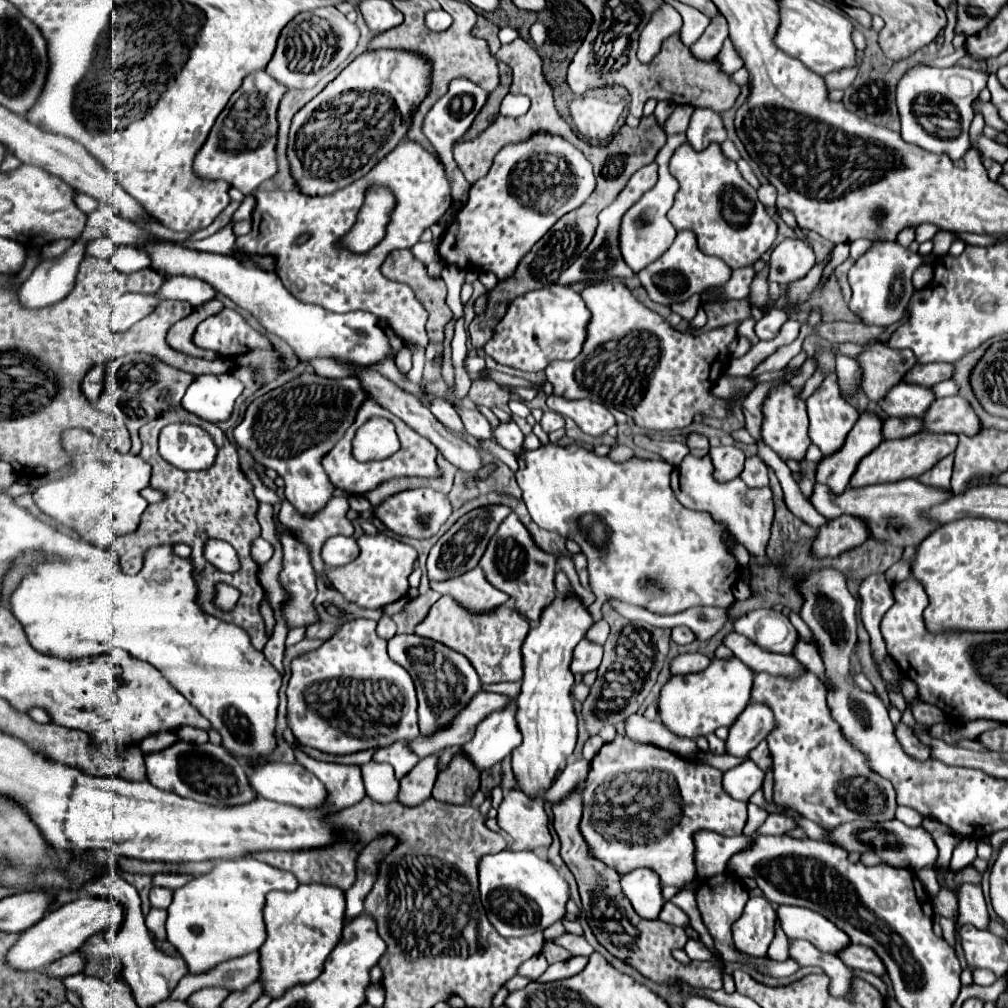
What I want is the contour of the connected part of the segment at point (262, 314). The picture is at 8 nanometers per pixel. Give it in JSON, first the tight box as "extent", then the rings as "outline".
{"extent":[140,241,390,365],"outline":[[[146,241],[140,249],[150,257],[154,271],[164,271],[166,275],[186,275],[202,279],[210,283],[218,293],[230,297],[238,307],[252,313],[268,333],[284,339],[294,349],[300,363],[310,363],[312,359],[328,357],[328,359],[344,359],[356,365],[372,365],[384,359],[390,351],[388,339],[378,327],[376,315],[366,311],[350,311],[338,315],[326,311],[320,305],[304,303],[282,285],[276,273],[244,267],[230,255],[196,251],[170,241]]]}

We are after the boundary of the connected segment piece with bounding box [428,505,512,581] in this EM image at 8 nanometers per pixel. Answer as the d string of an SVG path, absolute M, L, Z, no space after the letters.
M486 505L486 507L478 507L478 509L472 509L470 513L462 515L450 527L450 531L446 531L436 541L436 545L430 549L430 555L428 555L428 577L430 577L430 581L448 581L452 577L464 575L466 571L472 571L478 565L482 553L486 551L486 545L492 539L492 535L496 533L498 525L510 513L512 513L512 509L506 505Z

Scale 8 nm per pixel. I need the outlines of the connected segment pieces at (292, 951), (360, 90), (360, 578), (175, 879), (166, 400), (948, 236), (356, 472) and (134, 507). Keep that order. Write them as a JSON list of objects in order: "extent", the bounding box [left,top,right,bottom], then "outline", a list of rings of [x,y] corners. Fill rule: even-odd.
[{"extent":[260,885,344,999],"outline":[[[298,885],[296,891],[274,891],[266,895],[262,909],[266,921],[266,941],[260,947],[260,975],[264,995],[278,999],[296,985],[310,983],[322,973],[322,963],[342,937],[344,893],[330,885]]]},{"extent":[286,51,430,195],"outline":[[[366,51],[294,117],[286,157],[302,195],[330,195],[364,177],[406,135],[410,111],[428,91],[430,63],[410,51]]]},{"extent":[328,533,418,609],"outline":[[[382,533],[362,535],[358,539],[358,545],[360,545],[360,555],[358,559],[354,559],[354,563],[328,569],[328,579],[334,585],[334,589],[338,589],[346,601],[352,601],[360,607],[370,607],[370,609],[386,607],[398,601],[400,597],[404,597],[410,587],[408,575],[412,573],[414,561],[418,557],[416,549]]]},{"extent":[152,873,192,889],"outline":[[[158,873],[152,877],[154,887],[166,887],[166,889],[178,889],[186,885],[192,877],[190,875],[170,875],[170,873]]]},{"extent":[104,353,194,453],"outline":[[[142,353],[118,357],[108,363],[104,391],[114,399],[114,413],[122,413],[122,419],[126,421],[126,427],[134,441],[132,453],[140,451],[140,443],[138,443],[140,425],[146,425],[148,421],[164,415],[166,411],[180,407],[182,395],[186,393],[186,387],[192,383],[192,379],[194,377],[190,373],[178,371],[178,369],[174,369],[150,355],[142,355]]]},{"extent":[932,231,960,259],"outline":[[[938,231],[938,233],[934,235],[934,239],[932,239],[932,243],[934,243],[932,255],[934,255],[936,259],[944,257],[944,255],[948,253],[950,245],[952,245],[954,241],[958,241],[958,239],[960,239],[960,237],[958,237],[958,235],[954,235],[954,233],[950,233],[950,231]]]},{"extent":[322,399,442,497],"outline":[[[366,399],[366,403],[362,403],[362,407],[358,409],[358,415],[356,415],[356,421],[354,425],[346,431],[346,435],[338,441],[338,445],[326,453],[322,457],[322,467],[330,479],[330,483],[336,487],[336,489],[342,489],[344,493],[348,493],[350,497],[362,497],[366,495],[368,491],[376,489],[378,485],[382,485],[384,481],[390,481],[390,479],[396,479],[396,477],[432,477],[432,479],[438,479],[442,477],[442,471],[436,463],[436,449],[434,445],[430,443],[430,439],[418,435],[412,427],[408,427],[406,423],[402,423],[402,419],[396,419],[396,415],[392,415],[390,411],[386,411],[376,399]],[[374,415],[380,415],[380,417],[386,417],[390,419],[394,425],[396,425],[396,433],[400,437],[400,449],[390,455],[388,459],[382,459],[382,461],[366,461],[366,463],[360,463],[354,459],[352,455],[352,439],[354,439],[356,429],[366,423],[370,417]]]},{"extent":[34,429,150,549],"outline":[[[82,429],[66,431],[62,441],[64,447],[74,453],[74,471],[34,489],[34,503],[54,521],[78,533],[86,543],[110,549],[116,537],[132,533],[140,523],[140,515],[148,505],[140,497],[140,489],[148,487],[150,465],[140,455],[118,453]]]}]

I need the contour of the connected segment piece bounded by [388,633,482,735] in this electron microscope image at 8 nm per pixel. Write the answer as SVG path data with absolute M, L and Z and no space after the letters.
M394 635L388 641L388 655L398 661L414 679L418 691L418 719L420 735L432 735L442 727L448 727L456 713L466 707L476 693L482 691L482 681L472 663L458 651L444 643L420 637L420 635Z

